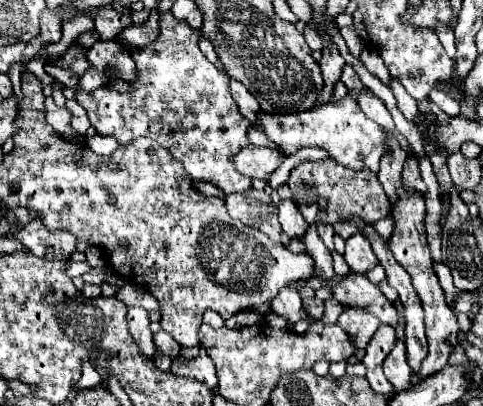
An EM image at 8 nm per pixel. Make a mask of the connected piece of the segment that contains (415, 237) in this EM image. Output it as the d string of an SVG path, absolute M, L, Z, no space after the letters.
M398 188L398 200L392 204L392 220L394 220L394 232L388 240L388 246L394 254L394 258L404 266L404 270L410 274L412 278L412 286L420 296L420 302L424 306L424 324L426 324L426 340L428 340L428 354L422 360L420 370L414 374L416 380L424 380L432 374L436 374L438 370L442 370L448 364L450 354L454 352L454 348L458 346L458 322L456 316L452 314L452 310L446 304L444 298L444 290L440 288L438 276L434 274L432 268L432 258L430 258L430 250L426 244L426 232L424 232L424 214L426 214L426 206L424 206L424 196L416 190Z

